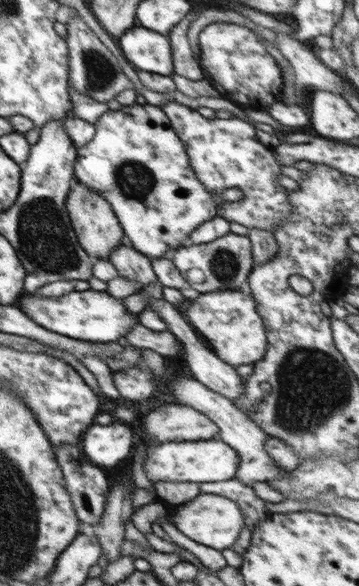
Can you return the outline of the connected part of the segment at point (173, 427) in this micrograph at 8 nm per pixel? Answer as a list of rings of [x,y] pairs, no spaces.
[[[179,403],[165,404],[151,411],[145,426],[155,441],[161,443],[215,439],[220,431],[205,414]]]

